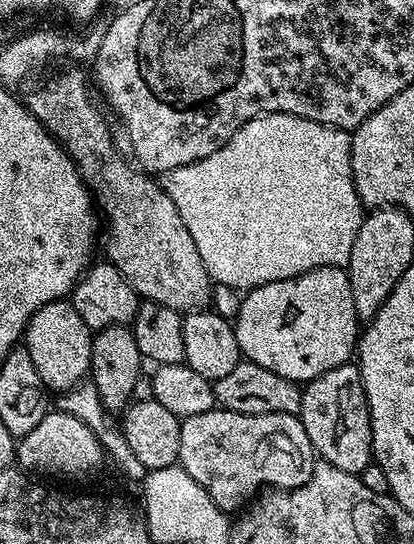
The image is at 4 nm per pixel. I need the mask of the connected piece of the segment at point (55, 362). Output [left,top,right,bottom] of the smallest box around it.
[23,299,94,393]

